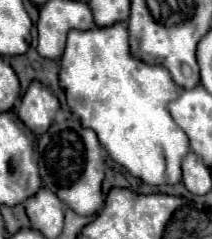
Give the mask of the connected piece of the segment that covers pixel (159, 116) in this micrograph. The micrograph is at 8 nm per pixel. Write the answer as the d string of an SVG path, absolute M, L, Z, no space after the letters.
M123 22L105 28L95 26L85 32L71 30L67 36L65 54L61 58L59 82L71 112L79 116L85 128L95 130L101 146L117 164L121 164L127 172L153 186L177 184L181 180L181 160L189 152L189 140L167 110L167 104L179 96L179 88L173 84L165 68L145 64L131 56L129 34Z

